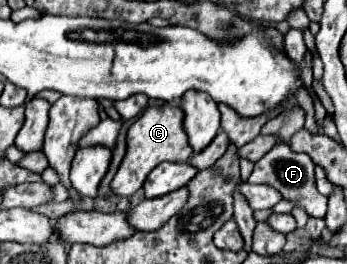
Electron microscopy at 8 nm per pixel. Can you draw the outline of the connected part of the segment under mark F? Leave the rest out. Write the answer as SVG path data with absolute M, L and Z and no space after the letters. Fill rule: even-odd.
M288 143L274 145L260 161L256 161L252 175L248 177L248 183L272 185L284 195L284 199L296 199L298 205L304 207L308 215L312 215L312 217L324 217L326 215L328 197L324 197L316 191L314 163L310 161L310 157L306 157L306 153L296 153Z

